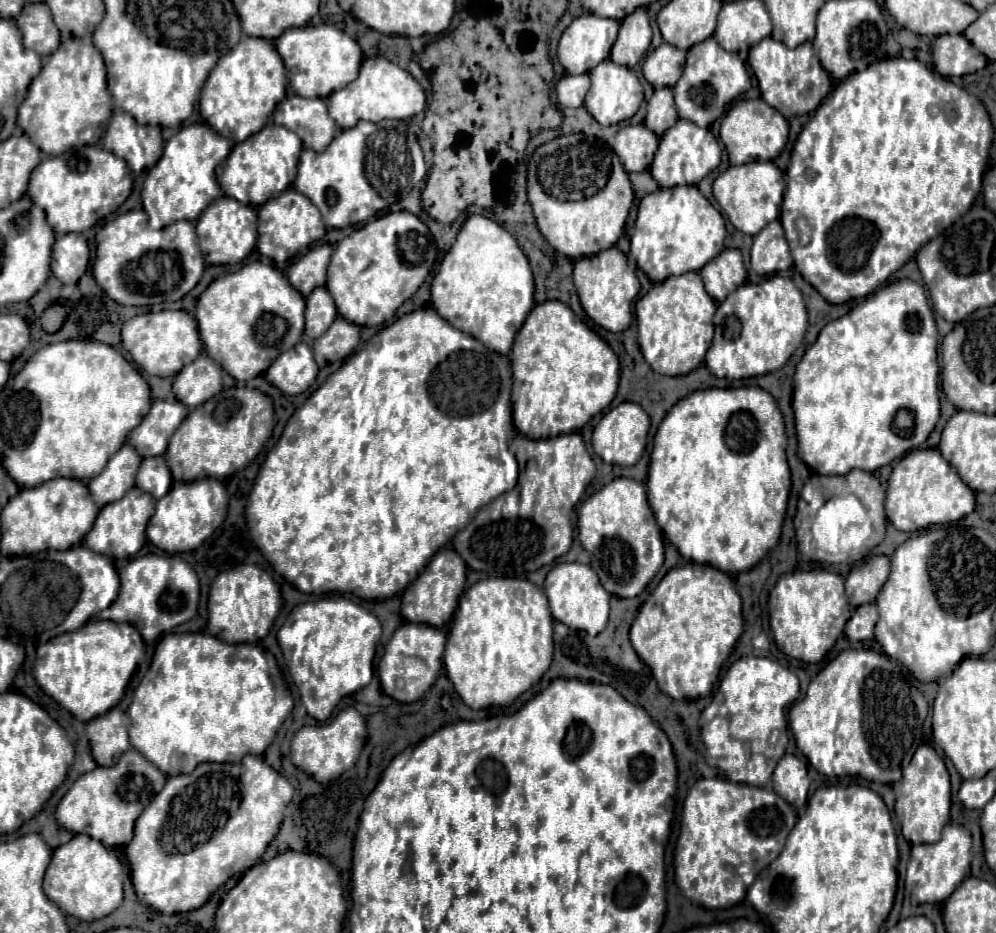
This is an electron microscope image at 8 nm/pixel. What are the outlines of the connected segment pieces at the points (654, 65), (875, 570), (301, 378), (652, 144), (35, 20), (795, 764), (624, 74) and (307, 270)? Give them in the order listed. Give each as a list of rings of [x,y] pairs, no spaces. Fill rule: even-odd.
[[[663,42],[645,58],[643,76],[655,88],[673,86],[681,78],[683,66],[685,66],[685,52]]]
[[[871,556],[865,564],[855,566],[847,576],[847,598],[853,606],[875,602],[881,584],[889,576],[889,558]]]
[[[299,342],[289,352],[283,352],[265,372],[265,378],[285,394],[303,394],[317,378],[313,352],[305,342]]]
[[[631,124],[621,128],[613,142],[613,150],[625,164],[627,172],[647,170],[657,146],[659,138],[653,132],[649,132],[649,128],[645,128],[643,124]]]
[[[25,4],[17,26],[23,34],[23,46],[37,54],[51,54],[59,46],[59,30],[51,18],[47,4]]]
[[[785,754],[773,772],[773,788],[781,798],[789,800],[795,810],[803,808],[809,792],[807,764],[793,754]]]
[[[603,60],[599,66],[589,70],[589,76],[591,76],[591,88],[585,96],[585,108],[599,124],[611,126],[621,120],[629,120],[639,110],[643,102],[643,86],[633,70],[617,66],[611,60]]]
[[[321,244],[311,248],[301,258],[297,258],[297,262],[293,262],[287,270],[287,278],[293,284],[293,288],[297,288],[303,296],[307,296],[313,288],[325,286],[331,254],[333,248],[329,244]]]

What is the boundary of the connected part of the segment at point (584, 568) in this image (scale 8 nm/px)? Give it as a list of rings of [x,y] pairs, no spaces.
[[[579,562],[557,564],[547,574],[543,590],[545,590],[545,596],[549,600],[551,614],[557,622],[563,622],[565,626],[575,628],[575,630],[585,630],[591,636],[599,634],[605,628],[607,616],[609,616],[609,598],[611,596],[605,592],[605,588],[597,580],[597,574],[591,570],[591,566],[579,564]]]

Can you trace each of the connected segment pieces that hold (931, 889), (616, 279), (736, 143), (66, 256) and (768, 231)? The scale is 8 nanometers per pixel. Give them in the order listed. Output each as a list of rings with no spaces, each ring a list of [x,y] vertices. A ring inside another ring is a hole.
[[[947,824],[943,828],[941,840],[935,844],[913,846],[905,878],[905,890],[911,898],[912,904],[945,902],[953,894],[957,884],[961,884],[961,880],[969,874],[971,858],[973,858],[971,832],[957,824]]]
[[[613,246],[599,254],[577,260],[573,270],[573,280],[575,280],[575,290],[579,294],[581,306],[595,324],[603,326],[609,332],[627,330],[633,318],[631,308],[639,292],[639,280],[637,280],[637,274],[629,268],[627,256],[619,248]]]
[[[737,100],[727,114],[723,116],[719,138],[729,152],[731,164],[747,164],[747,162],[767,162],[775,160],[787,142],[789,126],[787,120],[765,100]]]
[[[63,234],[57,236],[55,258],[51,262],[51,272],[63,284],[77,284],[89,266],[89,246],[83,234]]]
[[[779,220],[767,224],[755,238],[751,248],[751,268],[759,276],[769,276],[781,270],[789,270],[793,266],[793,258],[783,236],[783,228]]]

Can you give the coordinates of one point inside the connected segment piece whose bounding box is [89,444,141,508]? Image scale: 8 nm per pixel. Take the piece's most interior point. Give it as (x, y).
(118, 476)

